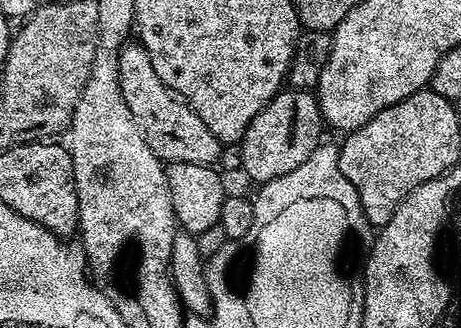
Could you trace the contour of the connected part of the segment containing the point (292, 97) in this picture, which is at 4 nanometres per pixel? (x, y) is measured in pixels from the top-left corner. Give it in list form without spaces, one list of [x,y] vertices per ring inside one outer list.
[[[280,90],[245,130],[240,143],[242,171],[247,172],[249,179],[256,180],[256,185],[262,186],[273,178],[281,178],[281,174],[289,174],[289,170],[297,170],[324,139],[323,128],[325,121],[314,91]]]

